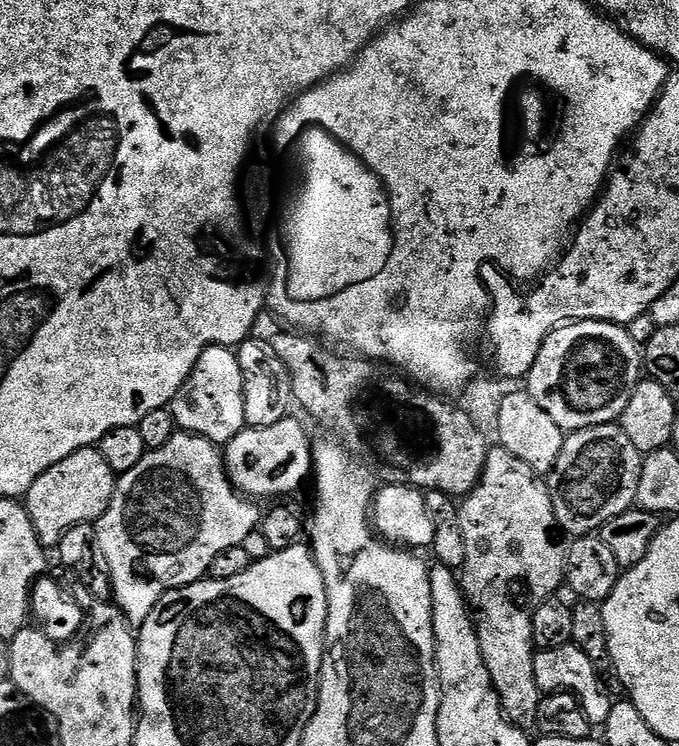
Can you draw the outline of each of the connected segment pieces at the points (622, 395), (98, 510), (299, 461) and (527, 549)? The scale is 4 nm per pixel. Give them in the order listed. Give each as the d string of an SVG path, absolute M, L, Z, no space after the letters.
M578 320L575 324L555 328L544 339L542 350L538 350L538 358L534 358L534 366L527 374L526 390L565 433L570 433L590 426L617 423L641 379L642 348L630 338L625 325L605 320Z
M96 446L78 450L70 454L70 458L62 458L62 462L43 472L34 482L34 486L30 486L22 503L28 509L30 522L34 522L34 530L45 549L55 549L62 534L66 534L66 530L74 526L95 525L102 514L106 514L114 498L117 479L117 473L106 466L106 458L102 458L100 449Z
M289 414L282 422L274 422L274 426L245 426L223 449L224 471L232 479L236 491L249 498L260 501L271 496L288 496L303 486L307 476L309 479L313 471L313 447L303 422Z
M499 446L489 447L488 457L484 463L484 472L480 475L480 480L477 482L475 488L467 496L463 497L462 503L459 505L459 510L460 521L462 522L462 538L466 542L466 562L462 569L462 587L464 590L464 599L468 601L468 607L474 613L478 642L482 646L482 658L486 662L486 670L490 674L490 682L500 699L500 709L504 711L504 715L517 728L528 730L531 729L531 724L535 725L540 719L540 701L542 699L540 687L534 678L534 658L538 649L534 642L532 619L538 610L538 606L542 606L542 602L553 599L559 593L556 591L562 588L564 584L564 567L566 566L568 544L566 540L563 540L565 537L562 535L558 518L554 514L554 502L552 501L552 495L550 494L547 483L541 479L535 470L530 466L526 466L526 462L514 458L514 454L510 454L510 450Z

